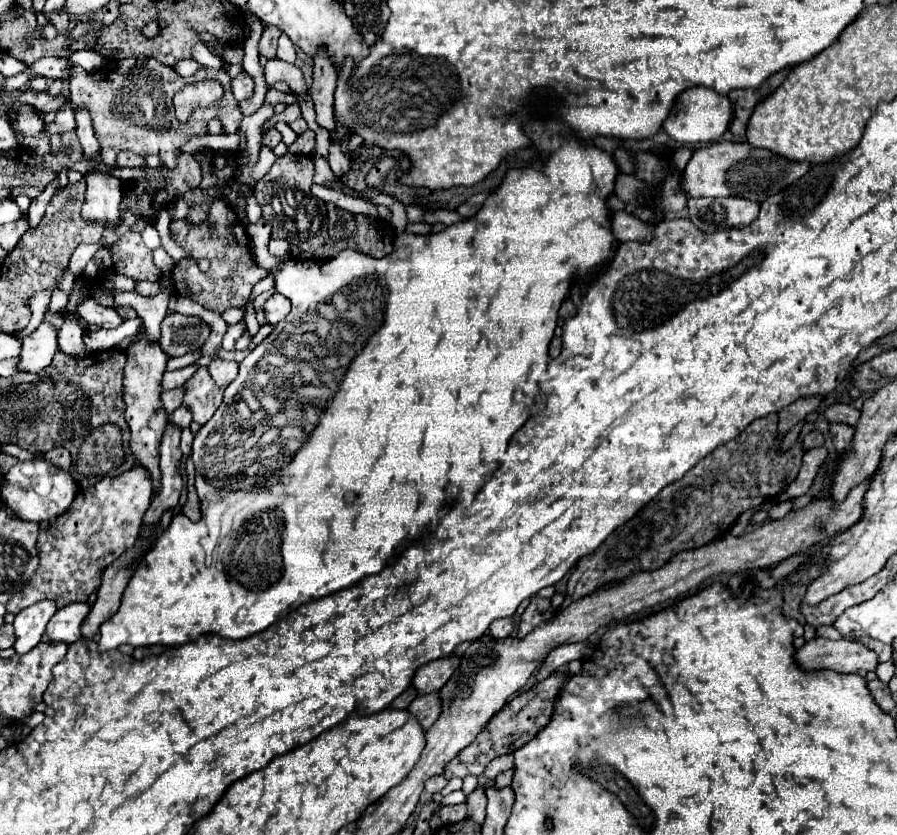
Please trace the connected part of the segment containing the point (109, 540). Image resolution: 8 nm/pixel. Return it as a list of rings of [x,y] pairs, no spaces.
[[[141,465],[117,477],[103,477],[93,487],[79,491],[65,515],[59,515],[39,529],[39,567],[33,579],[7,601],[7,611],[17,615],[21,609],[41,599],[55,601],[59,609],[69,603],[87,601],[87,597],[99,589],[105,567],[137,541],[151,497],[151,481]]]

